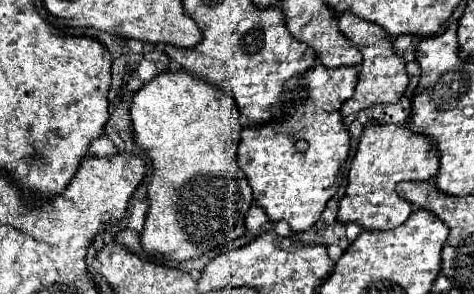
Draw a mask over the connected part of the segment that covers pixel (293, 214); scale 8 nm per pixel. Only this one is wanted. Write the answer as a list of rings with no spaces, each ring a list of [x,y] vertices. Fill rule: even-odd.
[[[313,66],[301,76],[305,98],[285,106],[283,120],[267,122],[261,128],[245,128],[239,144],[239,166],[253,188],[255,202],[265,210],[269,220],[287,222],[291,232],[303,232],[313,226],[327,200],[339,188],[341,166],[349,154],[349,132],[339,114],[341,104],[351,98],[357,84],[355,68]],[[293,134],[305,138],[309,148],[301,154],[293,150]]]

